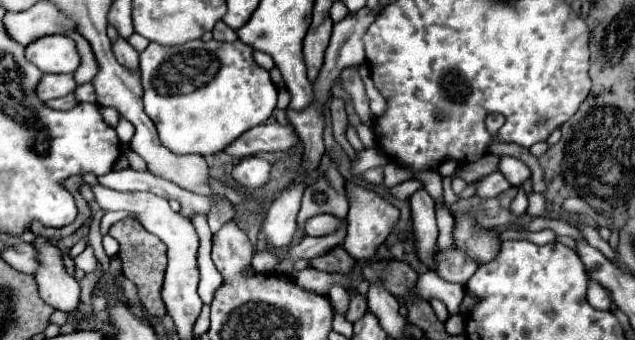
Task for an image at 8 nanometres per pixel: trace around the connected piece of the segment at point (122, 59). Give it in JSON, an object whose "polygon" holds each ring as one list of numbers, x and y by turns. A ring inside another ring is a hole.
{"polygon":[[119,37,113,44,112,50,114,52,117,62,121,66,125,66,131,72,139,70,139,52,133,50,129,43,124,38]]}

